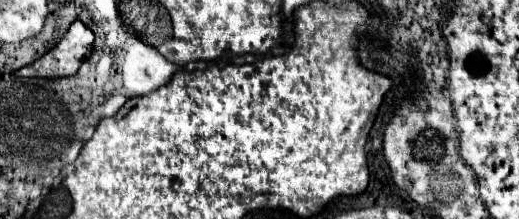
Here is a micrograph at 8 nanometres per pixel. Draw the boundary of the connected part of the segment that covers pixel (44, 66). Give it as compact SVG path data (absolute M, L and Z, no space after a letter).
M76 19L66 35L58 41L56 47L52 47L46 55L38 59L40 69L22 67L16 71L18 77L68 77L78 71L84 59L90 57L94 49L94 33L80 21Z

